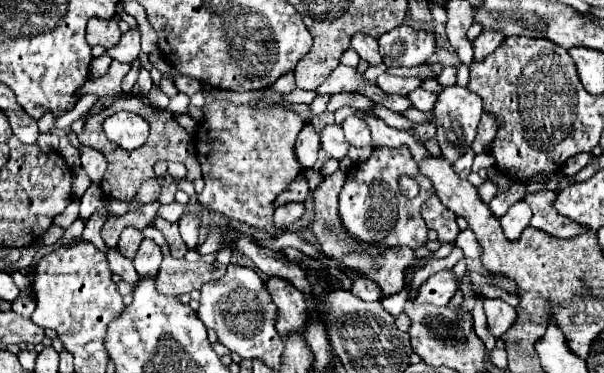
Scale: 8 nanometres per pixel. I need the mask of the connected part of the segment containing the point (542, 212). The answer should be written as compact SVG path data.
M540 189L534 193L526 193L522 197L522 201L526 201L532 209L530 227L562 239L586 233L588 229L582 229L582 225L574 225L574 221L566 221L566 217L554 211L554 197L556 197L556 191L550 191L550 189Z

